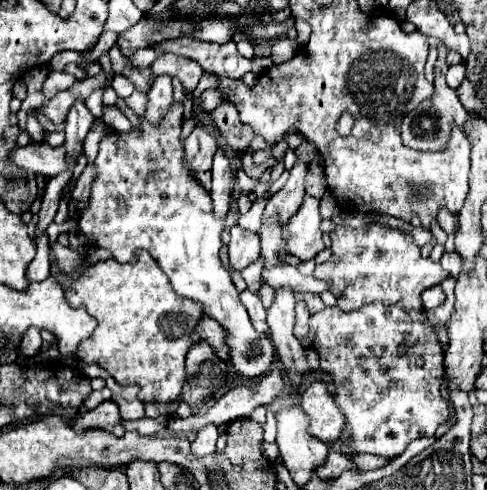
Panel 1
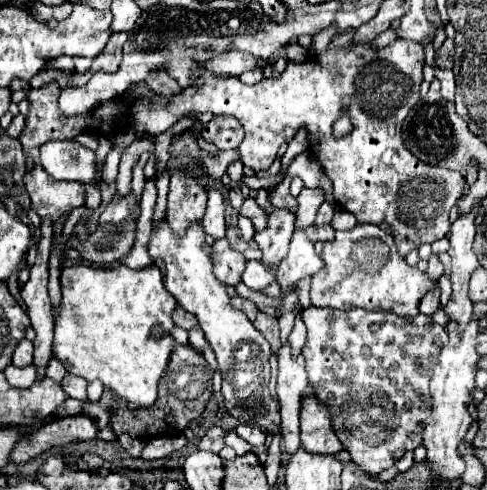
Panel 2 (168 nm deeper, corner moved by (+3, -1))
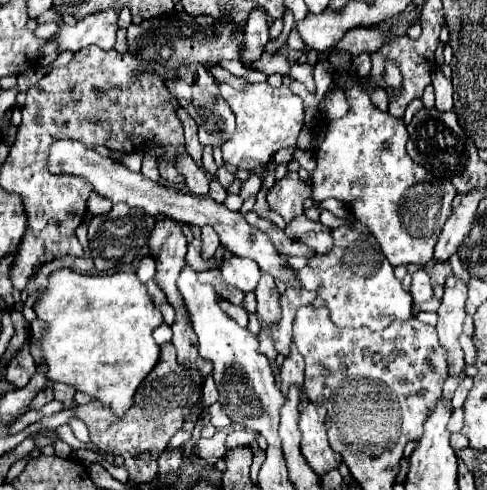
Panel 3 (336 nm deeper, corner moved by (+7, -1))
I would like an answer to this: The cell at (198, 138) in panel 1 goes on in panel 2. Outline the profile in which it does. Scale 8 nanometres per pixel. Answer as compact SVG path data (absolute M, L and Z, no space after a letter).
M173 172L171 186L169 186L169 198L167 198L167 212L165 212L165 220L167 220L169 228L177 236L185 236L185 230L193 222L199 222L203 218L205 206L207 206L207 190L199 184L199 178L191 178L183 172Z

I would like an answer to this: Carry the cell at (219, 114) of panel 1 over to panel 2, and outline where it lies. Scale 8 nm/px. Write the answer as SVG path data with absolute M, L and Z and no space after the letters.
M215 116L209 124L203 126L203 138L213 142L219 150L233 150L241 144L243 126L233 116Z

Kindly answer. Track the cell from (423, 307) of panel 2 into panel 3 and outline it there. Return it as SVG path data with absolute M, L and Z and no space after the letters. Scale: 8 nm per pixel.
M419 270L419 272L413 274L411 296L413 296L413 302L417 302L417 304L427 302L427 300L433 298L433 286L431 286L431 280L429 280L425 270Z

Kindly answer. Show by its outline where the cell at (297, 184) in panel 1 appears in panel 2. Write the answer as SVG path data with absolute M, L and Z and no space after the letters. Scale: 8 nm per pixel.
M275 210L269 214L269 224L263 232L253 236L255 244L263 252L261 262L267 270L275 270L289 250L289 238L295 230L295 214L287 210Z

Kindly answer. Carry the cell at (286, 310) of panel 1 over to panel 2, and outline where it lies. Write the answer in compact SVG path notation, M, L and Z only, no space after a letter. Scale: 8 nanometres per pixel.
M283 346L277 354L279 376L277 376L277 398L281 404L281 434L283 450L295 454L301 446L299 442L299 408L303 394L307 390L307 372L303 356L293 358L289 346Z

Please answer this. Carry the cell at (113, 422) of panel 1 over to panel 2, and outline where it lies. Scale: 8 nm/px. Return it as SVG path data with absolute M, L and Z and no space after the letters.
M87 416L59 418L59 420L53 420L45 426L41 426L39 430L31 432L27 438L19 440L9 456L9 462L11 462L11 466L21 466L21 464L33 460L35 456L47 452L49 448L65 446L65 444L77 442L77 440L91 440L95 436L97 436L97 428L91 418L87 418Z

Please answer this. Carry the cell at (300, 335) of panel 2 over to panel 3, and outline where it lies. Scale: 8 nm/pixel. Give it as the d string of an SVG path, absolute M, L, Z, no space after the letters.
M295 344L291 346L289 358L285 358L281 366L281 390L285 390L289 384L303 386L303 358L301 352L295 350Z

